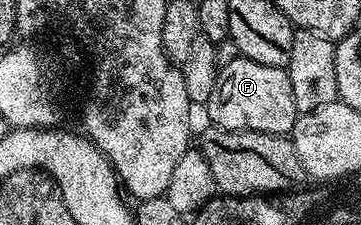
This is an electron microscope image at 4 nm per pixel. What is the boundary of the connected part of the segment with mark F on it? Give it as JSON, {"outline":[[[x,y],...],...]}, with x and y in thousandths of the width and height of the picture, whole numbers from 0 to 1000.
{"outline":[[[673,249],[598,316],[593,409],[571,462],[590,564],[612,578],[701,578],[729,596],[806,600],[825,520],[803,338],[781,293],[740,293]]]}

